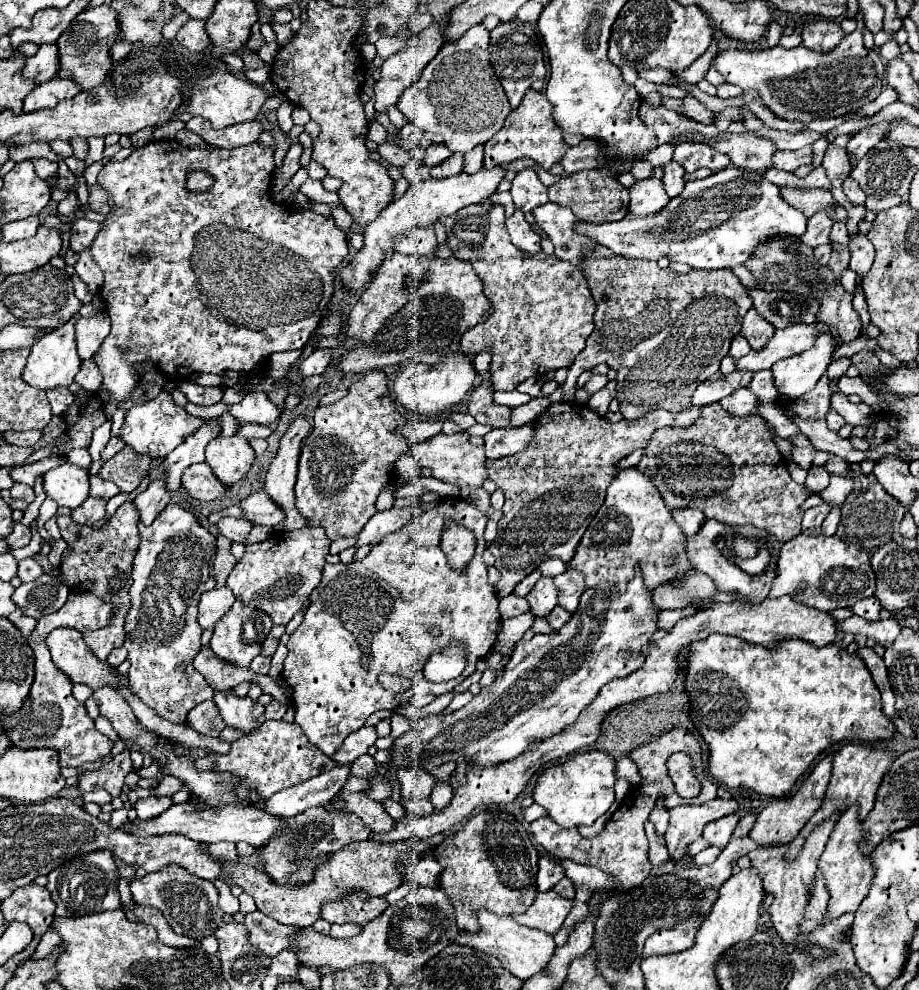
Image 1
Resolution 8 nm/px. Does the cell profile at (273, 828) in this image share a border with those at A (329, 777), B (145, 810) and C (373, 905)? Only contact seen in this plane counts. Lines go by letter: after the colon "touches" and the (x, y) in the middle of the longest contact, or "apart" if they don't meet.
A: touches (274, 814)
B: touches (154, 816)
C: apart

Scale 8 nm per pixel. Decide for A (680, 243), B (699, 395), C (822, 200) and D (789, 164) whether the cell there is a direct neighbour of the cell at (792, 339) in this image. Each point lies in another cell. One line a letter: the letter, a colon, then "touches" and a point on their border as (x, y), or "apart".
A: apart
B: touches (744, 370)
C: apart
D: apart

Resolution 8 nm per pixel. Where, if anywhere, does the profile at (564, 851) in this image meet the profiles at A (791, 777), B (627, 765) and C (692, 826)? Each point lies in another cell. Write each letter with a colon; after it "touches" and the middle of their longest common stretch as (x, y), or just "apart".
A: touches (711, 775)
B: touches (638, 770)
C: touches (692, 804)

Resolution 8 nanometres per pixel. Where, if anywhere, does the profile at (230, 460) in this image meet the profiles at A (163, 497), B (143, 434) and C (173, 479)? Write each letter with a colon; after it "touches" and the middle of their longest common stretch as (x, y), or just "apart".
A: apart
B: apart
C: touches (206, 446)

